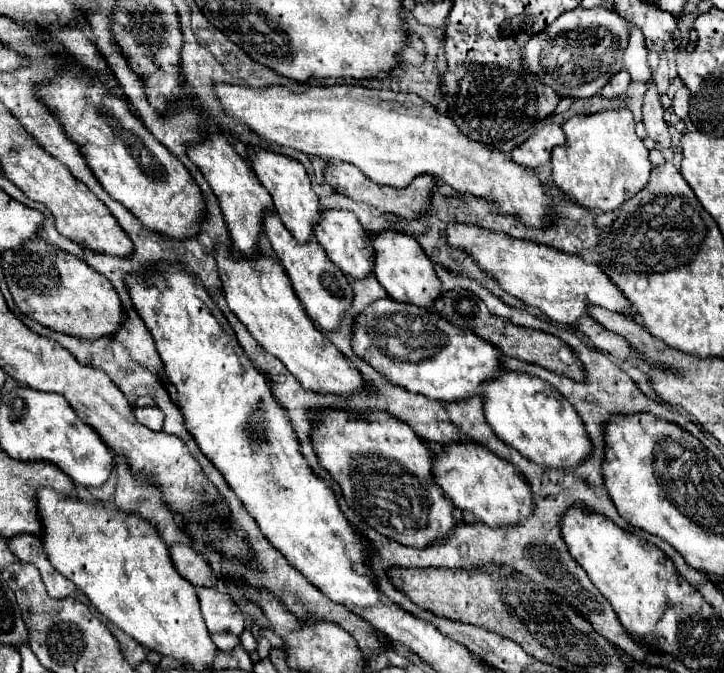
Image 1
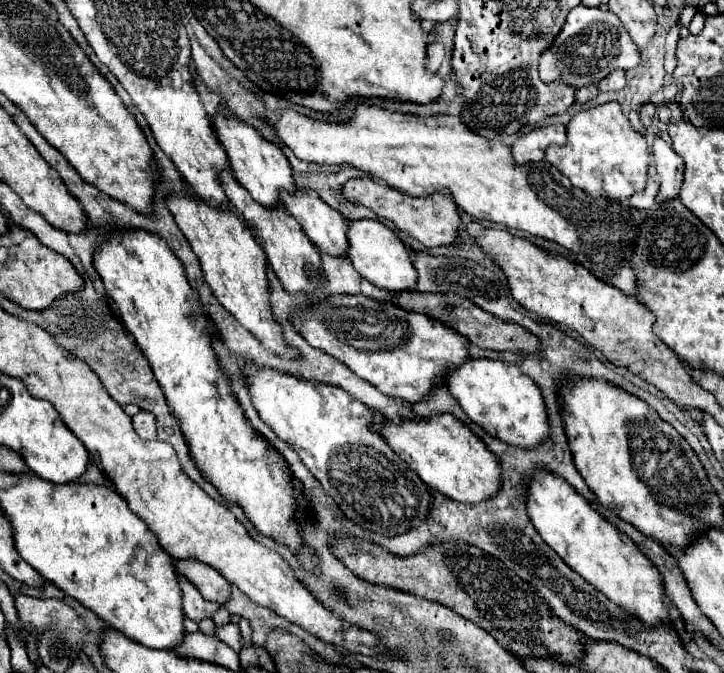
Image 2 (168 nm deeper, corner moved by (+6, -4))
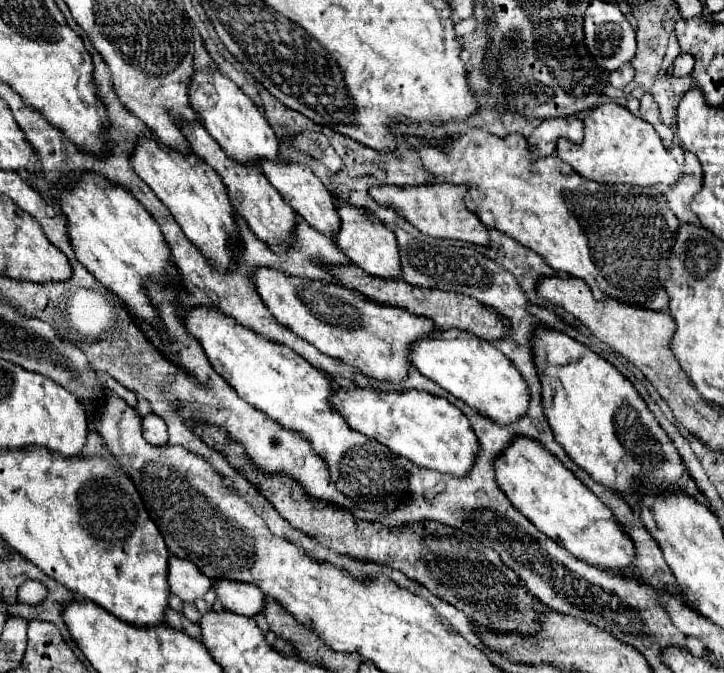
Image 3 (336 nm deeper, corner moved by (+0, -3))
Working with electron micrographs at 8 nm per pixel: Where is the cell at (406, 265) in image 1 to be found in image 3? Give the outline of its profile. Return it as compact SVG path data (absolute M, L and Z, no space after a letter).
M342 204L338 206L338 216L342 220L340 232L334 236L338 248L348 256L348 260L368 272L370 276L386 278L386 280L398 280L402 276L402 264L400 264L400 246L394 236L394 232L374 216L362 212L360 208Z

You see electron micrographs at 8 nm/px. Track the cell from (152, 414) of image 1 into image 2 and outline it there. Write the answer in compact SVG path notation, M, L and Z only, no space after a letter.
M148 411L134 415L134 429L142 439L156 439L156 417Z

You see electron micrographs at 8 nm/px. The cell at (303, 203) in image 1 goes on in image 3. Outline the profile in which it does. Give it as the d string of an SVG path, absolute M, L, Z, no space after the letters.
M196 72L190 82L190 104L200 112L200 120L210 136L222 146L222 150L236 160L238 164L260 164L262 160L280 160L280 142L264 118L264 114L256 108L256 104L226 76L220 72Z

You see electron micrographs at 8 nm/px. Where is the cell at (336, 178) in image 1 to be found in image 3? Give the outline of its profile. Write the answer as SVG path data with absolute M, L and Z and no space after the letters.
M434 182L434 184L422 184L422 186L394 186L394 184L380 184L372 186L368 190L370 198L378 204L392 208L398 216L408 220L414 228L418 228L422 234L432 238L450 238L450 240L462 240L472 244L488 246L488 230L486 226L464 206L466 186L456 186L448 182Z

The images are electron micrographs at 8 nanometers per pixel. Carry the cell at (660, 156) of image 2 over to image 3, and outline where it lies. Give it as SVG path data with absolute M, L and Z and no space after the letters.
M686 152L686 160L684 162L684 174L682 178L672 186L670 194L666 194L666 200L670 204L670 210L676 214L676 218L684 224L692 224L696 222L694 212L688 208L692 196L702 188L702 168L698 164L698 158L692 152Z

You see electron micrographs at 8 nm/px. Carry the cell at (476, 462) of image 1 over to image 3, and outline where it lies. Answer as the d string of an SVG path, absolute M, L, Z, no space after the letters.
M338 386L334 408L346 418L348 426L386 444L394 454L414 462L420 468L466 476L478 458L478 438L468 418L446 398L422 390L370 390L362 386Z

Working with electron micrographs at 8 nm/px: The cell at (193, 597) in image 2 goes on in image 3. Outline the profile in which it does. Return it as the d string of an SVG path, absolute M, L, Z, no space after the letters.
M176 556L170 558L170 590L182 602L194 604L198 598L206 596L210 586L210 578L204 576L190 560L180 560Z

